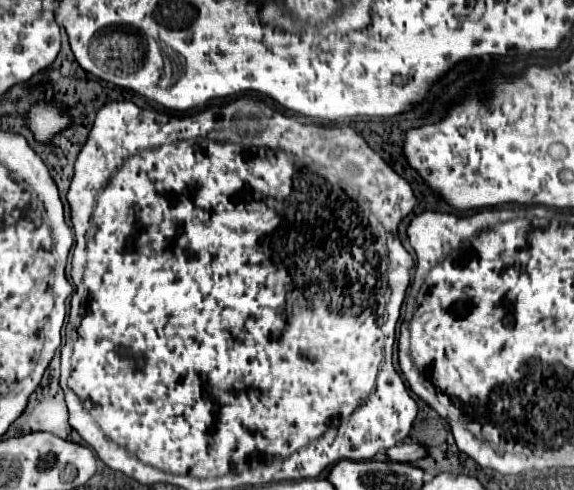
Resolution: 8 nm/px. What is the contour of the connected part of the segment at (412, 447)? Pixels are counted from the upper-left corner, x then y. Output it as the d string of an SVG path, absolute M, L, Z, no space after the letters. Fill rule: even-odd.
M400 443L386 451L388 461L400 461L400 463L414 463L426 455L424 447L418 443Z

